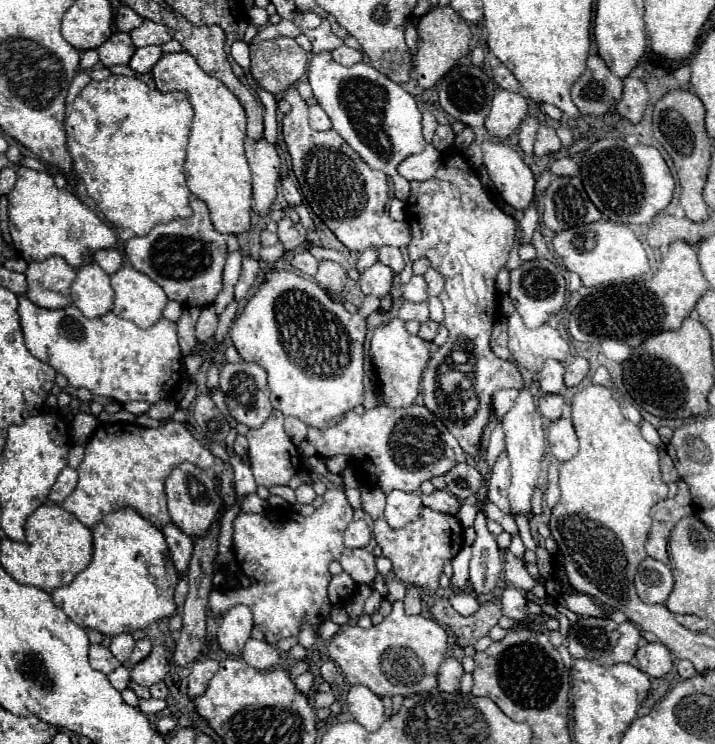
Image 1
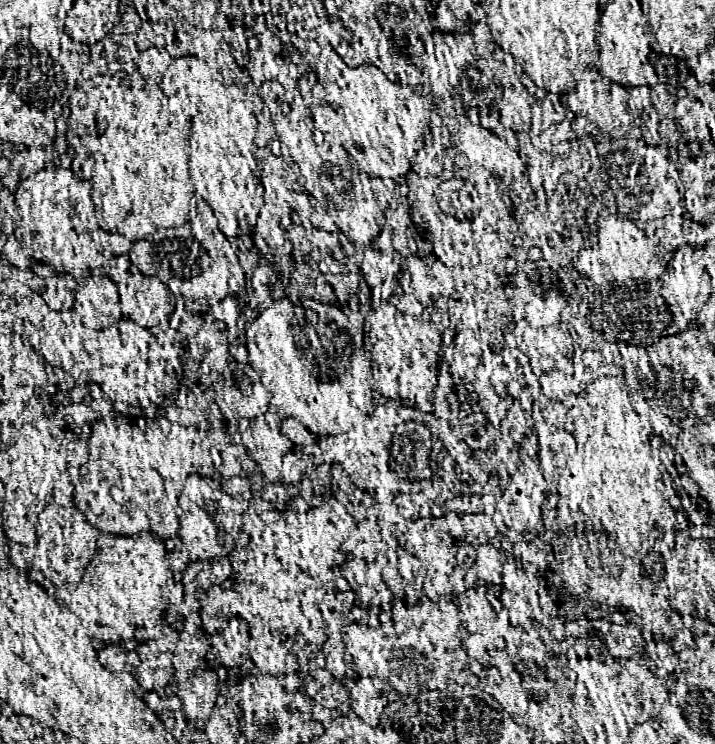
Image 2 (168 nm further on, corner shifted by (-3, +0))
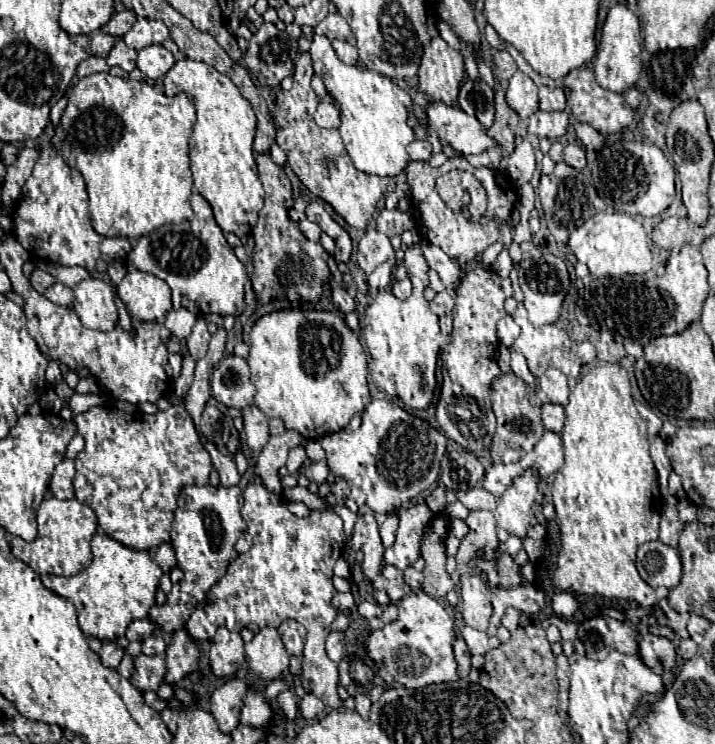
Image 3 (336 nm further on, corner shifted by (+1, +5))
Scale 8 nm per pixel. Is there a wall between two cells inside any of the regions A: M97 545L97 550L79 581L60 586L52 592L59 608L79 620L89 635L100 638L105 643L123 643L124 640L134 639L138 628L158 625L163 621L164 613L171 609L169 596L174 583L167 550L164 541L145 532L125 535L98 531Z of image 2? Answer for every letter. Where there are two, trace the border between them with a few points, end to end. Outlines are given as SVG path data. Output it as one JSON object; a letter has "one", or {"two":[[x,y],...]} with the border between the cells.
{"A":"one"}

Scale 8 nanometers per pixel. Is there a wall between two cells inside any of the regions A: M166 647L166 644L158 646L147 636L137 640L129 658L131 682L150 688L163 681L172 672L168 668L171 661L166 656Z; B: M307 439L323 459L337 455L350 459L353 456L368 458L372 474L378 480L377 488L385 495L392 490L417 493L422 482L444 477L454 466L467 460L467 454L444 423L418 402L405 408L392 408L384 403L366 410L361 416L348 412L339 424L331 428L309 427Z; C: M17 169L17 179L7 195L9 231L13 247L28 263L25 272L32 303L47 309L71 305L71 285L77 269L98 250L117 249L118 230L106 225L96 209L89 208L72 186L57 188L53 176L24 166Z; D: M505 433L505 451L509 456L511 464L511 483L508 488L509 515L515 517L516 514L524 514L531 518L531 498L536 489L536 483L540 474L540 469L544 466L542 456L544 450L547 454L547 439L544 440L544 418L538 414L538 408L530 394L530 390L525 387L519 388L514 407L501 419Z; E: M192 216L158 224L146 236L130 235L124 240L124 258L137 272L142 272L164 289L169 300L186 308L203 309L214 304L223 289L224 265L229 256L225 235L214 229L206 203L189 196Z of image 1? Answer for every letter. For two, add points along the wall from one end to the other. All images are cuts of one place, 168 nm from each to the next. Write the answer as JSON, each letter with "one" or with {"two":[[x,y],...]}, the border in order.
{"A":{"two":[[154,642],[151,650],[142,659],[130,665]]},"B":"one","C":{"two":[[28,263],[45,259],[52,255],[59,255],[76,269]]},"D":"one","E":"one"}

